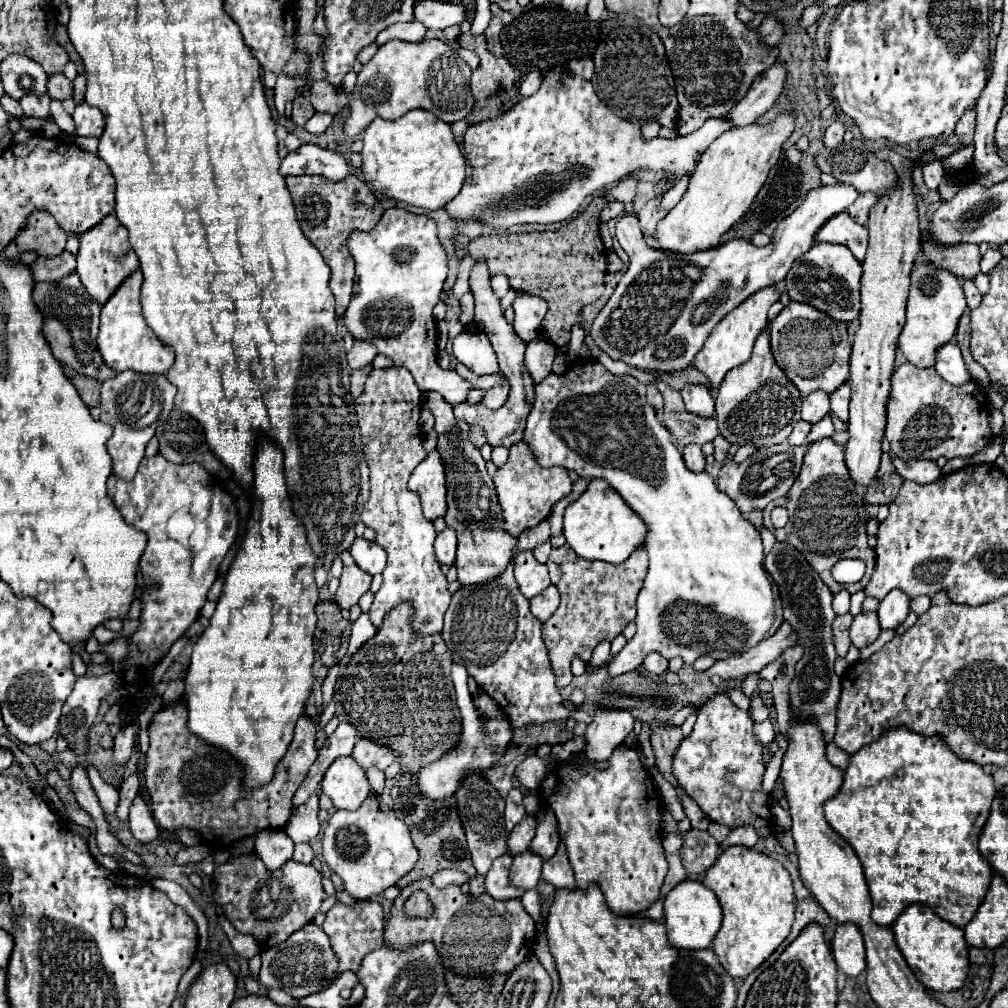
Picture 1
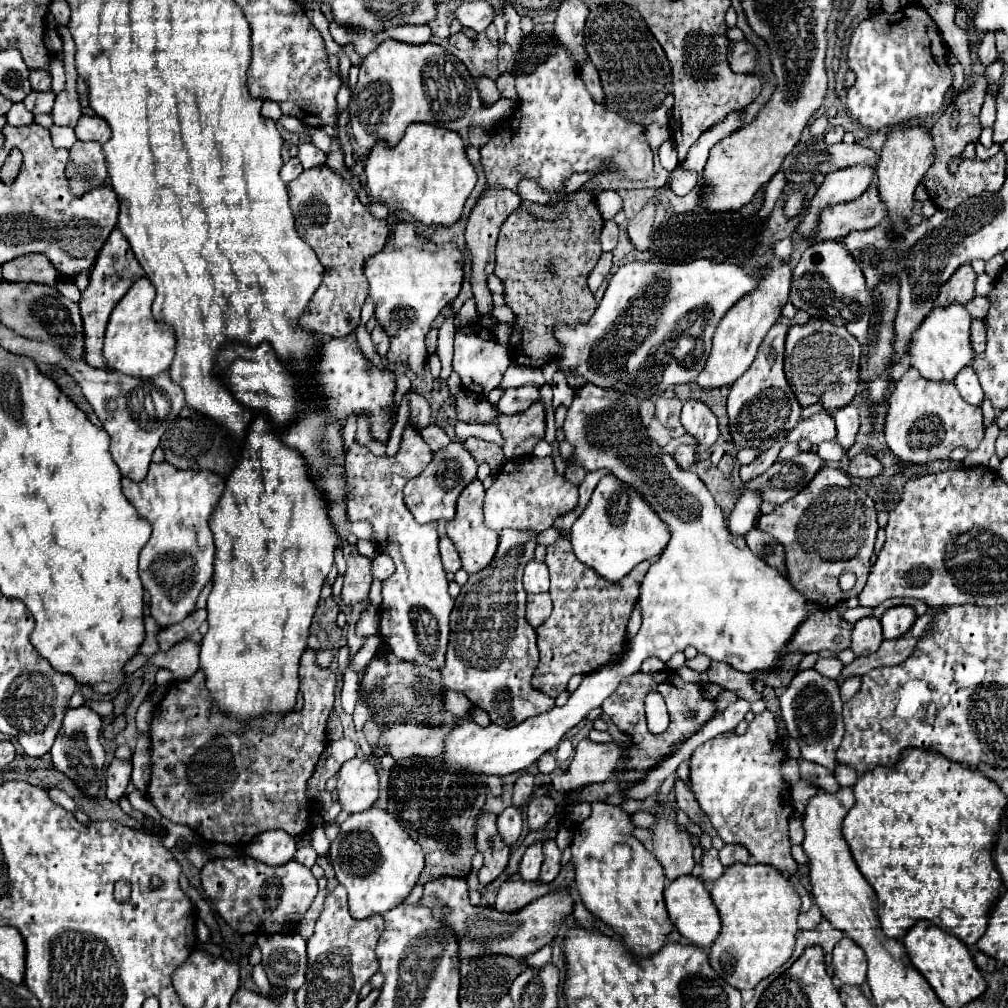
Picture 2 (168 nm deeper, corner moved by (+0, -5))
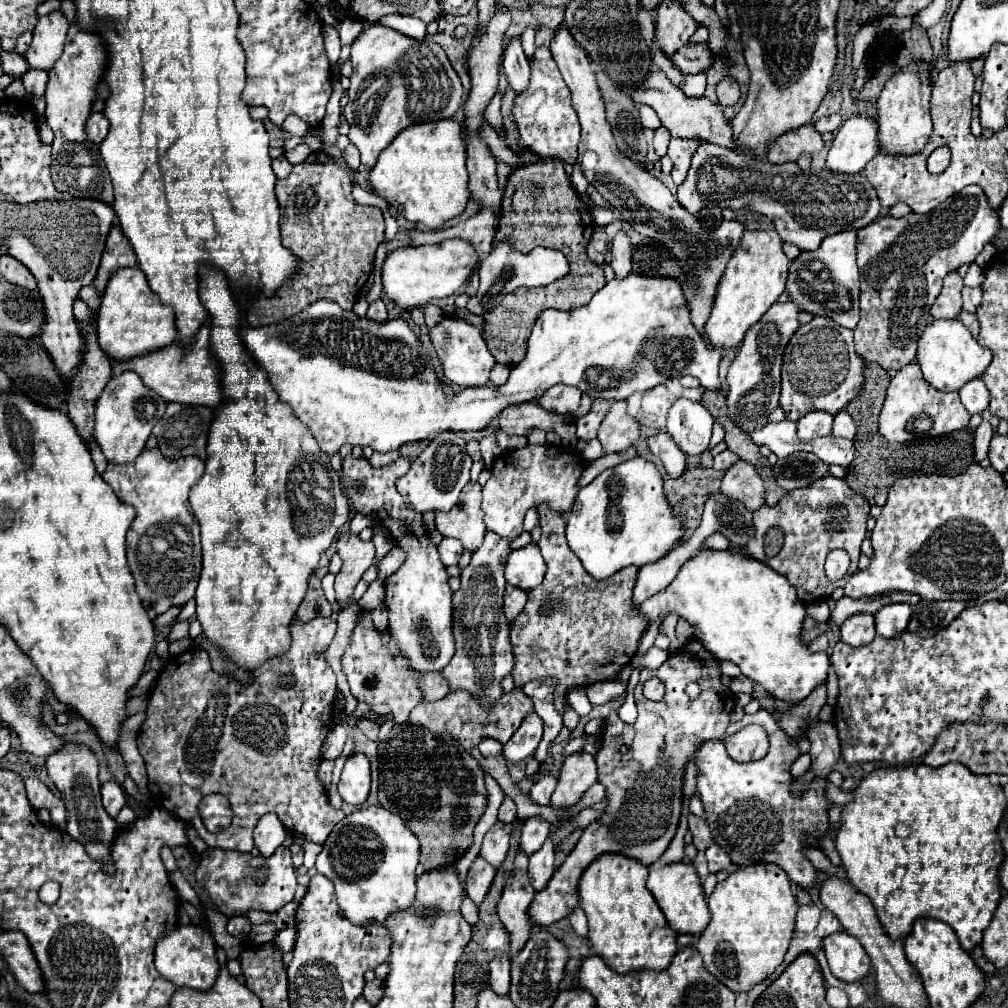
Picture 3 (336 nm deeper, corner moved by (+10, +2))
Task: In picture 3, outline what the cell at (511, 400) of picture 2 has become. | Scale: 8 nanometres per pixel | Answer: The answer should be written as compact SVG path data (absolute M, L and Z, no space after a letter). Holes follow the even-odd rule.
M552 386L552 390L544 394L544 398L534 398L534 402L544 410L556 410L558 414L568 412L568 414L580 416L590 410L592 398L572 386Z

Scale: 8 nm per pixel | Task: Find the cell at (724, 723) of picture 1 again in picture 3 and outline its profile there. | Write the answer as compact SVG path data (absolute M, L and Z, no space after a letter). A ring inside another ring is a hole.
M758 710L756 714L746 714L740 722L732 724L732 730L728 734L734 734L738 730L742 730L748 724L760 724L766 732L768 732L768 740L770 740L770 748L768 754L760 760L754 762L736 762L728 756L722 740L708 740L704 742L704 746L700 746L700 750L696 750L694 754L694 762L698 766L698 776L696 776L696 790L698 796L704 804L704 816L706 822L712 830L712 836L716 840L716 844L720 844L732 858L734 864L742 866L742 864L752 864L752 862L772 862L778 864L792 882L796 882L802 888L810 888L814 884L814 866L804 858L802 850L806 844L814 844L814 842L804 842L802 834L808 832L814 838L822 836L828 830L828 816L826 816L826 808L830 806L830 802L824 798L824 788L826 788L826 778L820 778L820 782L812 782L802 798L794 798L790 794L790 764L794 762L794 758L800 754L788 740L786 732L778 726L778 722L766 712L766 710Z

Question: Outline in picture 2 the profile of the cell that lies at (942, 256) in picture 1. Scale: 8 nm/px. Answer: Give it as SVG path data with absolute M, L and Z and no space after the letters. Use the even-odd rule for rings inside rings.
M962 265L962 269L958 269L946 285L942 285L938 295L938 305L940 307L952 305L952 303L966 305L968 301L974 299L974 281L976 281L976 273L972 271L972 267Z

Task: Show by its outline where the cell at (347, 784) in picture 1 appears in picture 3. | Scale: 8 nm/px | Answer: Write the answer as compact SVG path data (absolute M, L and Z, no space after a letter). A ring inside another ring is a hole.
M352 754L348 756L340 782L338 782L338 792L344 802L348 804L362 804L368 798L370 792L370 762L366 754Z

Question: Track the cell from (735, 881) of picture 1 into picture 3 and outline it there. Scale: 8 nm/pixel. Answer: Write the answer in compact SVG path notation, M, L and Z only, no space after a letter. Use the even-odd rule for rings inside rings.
M758 862L748 866L736 866L736 870L730 872L724 882L716 884L714 892L708 896L708 908L712 912L712 920L708 928L700 934L696 950L702 954L704 966L712 976L716 976L734 992L748 992L754 984L762 982L782 964L788 944L792 940L798 902L792 896L790 880L776 864Z

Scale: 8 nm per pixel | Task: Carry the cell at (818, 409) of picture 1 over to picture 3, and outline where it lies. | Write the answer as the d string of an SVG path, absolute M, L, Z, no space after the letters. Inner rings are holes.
M808 412L798 420L798 438L802 442L820 438L820 436L830 436L832 430L832 420L834 416L828 412Z

